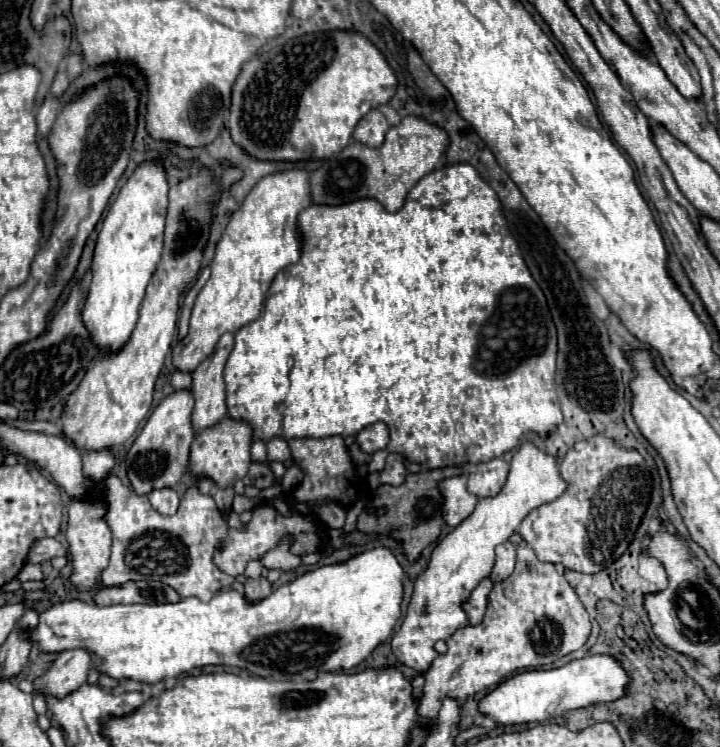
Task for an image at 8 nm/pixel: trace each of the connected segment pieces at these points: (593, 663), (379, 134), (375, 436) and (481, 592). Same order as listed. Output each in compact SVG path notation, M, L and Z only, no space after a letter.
M585 656L555 670L525 670L511 676L479 700L479 712L483 716L493 718L501 726L545 722L547 718L561 716L569 710L579 710L597 702L617 700L625 694L627 682L627 672L611 656Z
M371 110L367 112L355 126L355 132L353 132L353 138L359 140L361 144L369 146L369 148L377 148L383 144L385 140L385 132L389 130L389 124L383 116L381 110Z
M375 422L357 434L357 444L367 454L373 454L377 450L385 450L387 442L389 442L389 428L381 422Z
M485 578L475 590L473 590L473 596L469 598L469 602L465 604L465 612L469 616L469 622L473 626L481 624L483 622L483 616L485 616L485 610L487 610L487 602L489 602L489 592L493 590L493 582L489 578Z

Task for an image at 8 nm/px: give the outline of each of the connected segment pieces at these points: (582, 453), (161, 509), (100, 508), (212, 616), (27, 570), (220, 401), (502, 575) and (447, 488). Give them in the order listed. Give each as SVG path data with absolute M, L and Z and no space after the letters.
M591 436L587 440L577 442L559 462L561 478L567 480L565 492L555 498L553 502L541 504L533 512L525 516L525 520L519 526L521 538L527 542L529 548L535 550L537 558L551 564L563 564L567 570L583 572L583 574L595 574L609 564L613 564L629 546L629 542L635 536L635 530L641 522L641 516L647 508L649 496L651 496L651 470L645 462L645 458L637 450L625 450L617 448L613 440L605 436Z
M161 488L161 490L153 490L149 496L151 506L159 512L159 514L175 514L179 508L179 496L175 490L171 488Z
M97 500L87 502L71 502L69 506L69 526L67 526L67 544L69 544L69 558L71 558L71 584L77 590L91 590L101 572L109 564L109 548L111 548L111 530L105 524L105 506Z
M379 546L373 550L367 550L363 554L353 556L351 560L337 564L337 566L321 566L317 570L311 570L303 576L299 576L295 582L279 586L277 590L271 592L271 596L267 596L265 600L257 602L257 604L249 604L239 592L235 590L225 590L219 592L217 596L213 596L209 602L201 602L197 598L185 598L179 604L131 604L131 606L97 606L97 604L87 604L83 600L69 600L69 602L59 602L51 608L47 608L45 612L39 614L39 624L35 628L29 628L29 640L35 642L39 646L41 652L49 652L49 654L59 654L65 650L73 650L73 648L83 648L89 652L91 656L91 666L99 670L99 674L109 674L111 678L131 678L131 680L139 680L139 682L147 682L147 684L155 684L163 678L174 677L178 678L185 673L188 674L194 668L202 668L207 664L221 664L221 666L237 666L237 668L245 668L255 676L263 676L263 678L271 678L271 680L315 680L319 672L339 672L339 670L349 670L359 666L381 642L385 642L399 616L401 616L401 600L403 600L403 580L405 574L399 566L399 562L395 560L393 552Z
M25 563L17 575L19 581L41 581L44 579L40 564Z
M223 334L217 348L207 356L193 372L191 394L195 398L195 408L191 414L193 430L205 430L221 422L227 416L225 406L225 382L223 368L233 350L233 334Z
M505 542L505 544L499 544L495 554L497 554L497 560L495 560L495 566L493 566L493 572L491 572L491 580L493 582L503 582L515 568L515 546L511 542Z
M467 474L441 480L439 490L445 500L443 502L443 518L451 528L455 528L475 510L477 496L473 496L467 490Z

